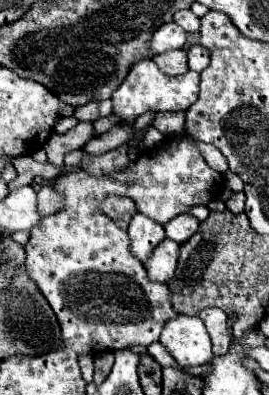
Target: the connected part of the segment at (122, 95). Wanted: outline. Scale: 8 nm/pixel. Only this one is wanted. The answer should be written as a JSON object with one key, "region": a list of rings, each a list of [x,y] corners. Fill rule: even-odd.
{"region":[[[142,59],[132,67],[132,71],[124,79],[124,83],[112,93],[114,115],[118,115],[122,121],[134,121],[146,111],[188,109],[198,99],[198,83],[200,83],[200,75],[196,71],[186,71],[184,75],[170,77],[170,75],[162,73],[152,59]]]}

